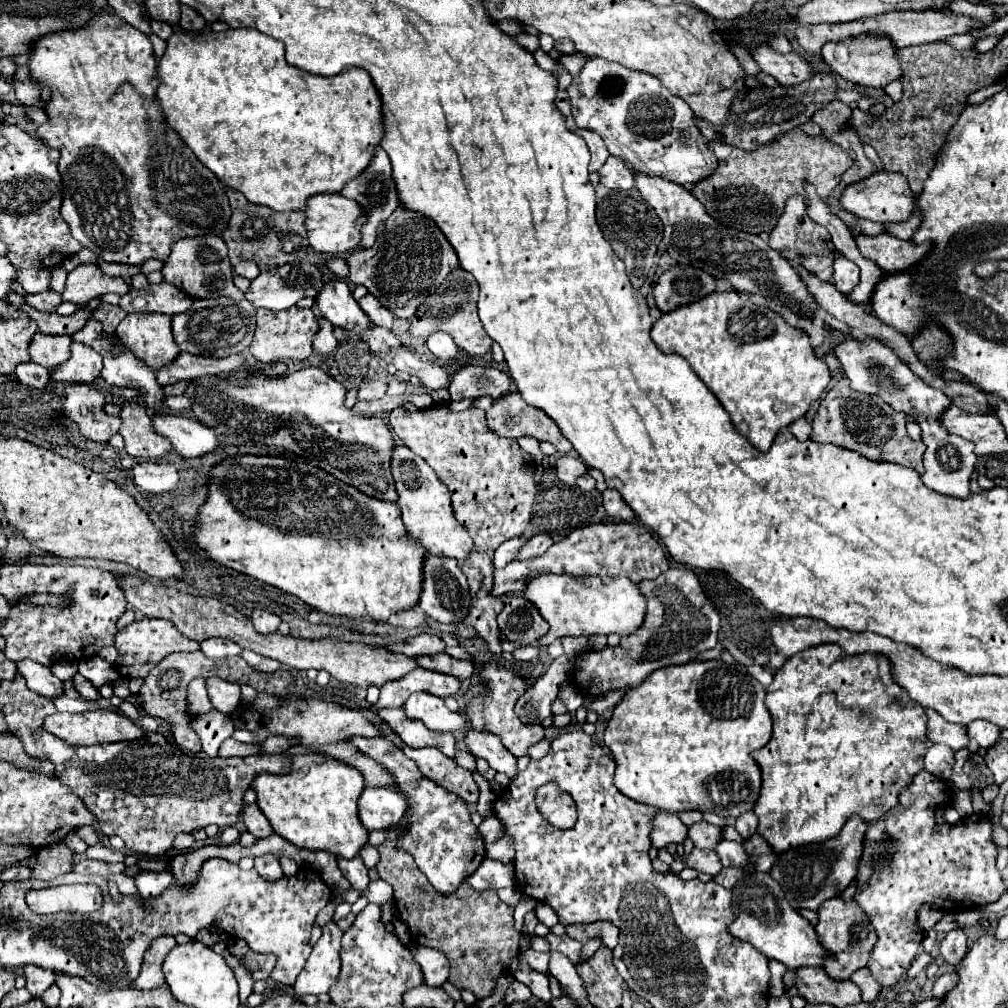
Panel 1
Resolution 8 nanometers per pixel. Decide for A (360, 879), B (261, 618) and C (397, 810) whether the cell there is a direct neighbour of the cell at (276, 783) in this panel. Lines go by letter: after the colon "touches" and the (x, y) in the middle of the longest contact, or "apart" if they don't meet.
A: touches (348, 858)
B: apart
C: touches (358, 815)

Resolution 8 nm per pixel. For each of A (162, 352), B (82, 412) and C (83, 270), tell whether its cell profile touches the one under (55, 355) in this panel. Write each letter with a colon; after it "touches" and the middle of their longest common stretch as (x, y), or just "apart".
A: apart
B: apart
C: apart

